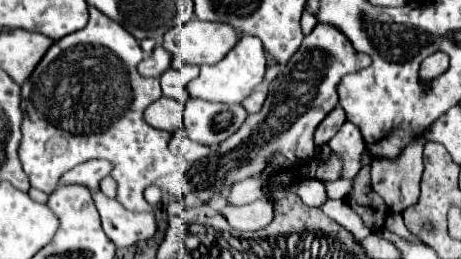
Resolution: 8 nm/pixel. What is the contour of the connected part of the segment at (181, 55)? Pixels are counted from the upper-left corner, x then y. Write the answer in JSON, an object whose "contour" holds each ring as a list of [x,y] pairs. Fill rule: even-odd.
{"contour":[[[193,18],[187,24],[171,28],[163,38],[163,46],[173,54],[173,66],[175,68],[181,68],[181,66],[187,66],[187,64],[197,64],[197,66],[217,64],[219,60],[223,60],[227,56],[227,52],[237,44],[237,40],[241,40],[241,36],[243,34],[229,24],[201,22],[201,20]]]}

